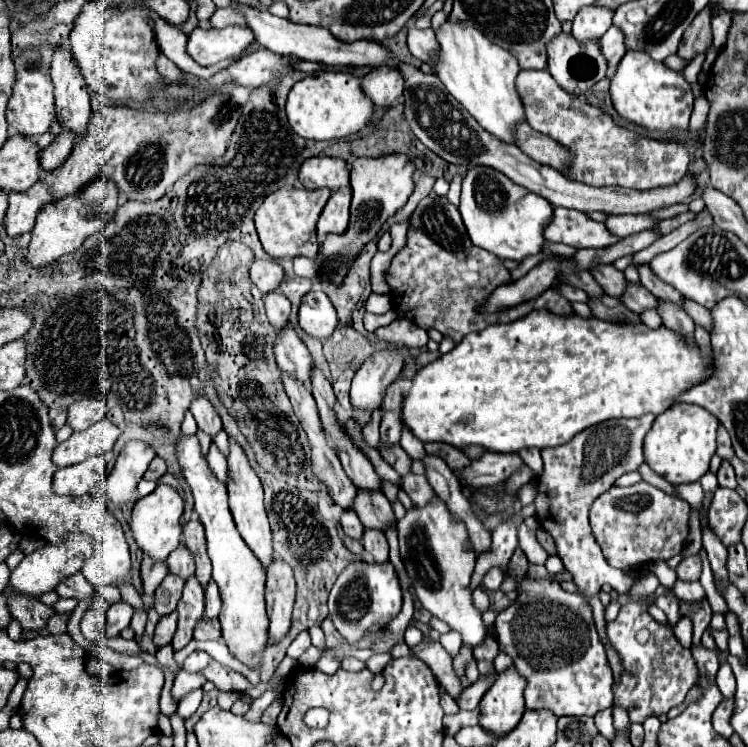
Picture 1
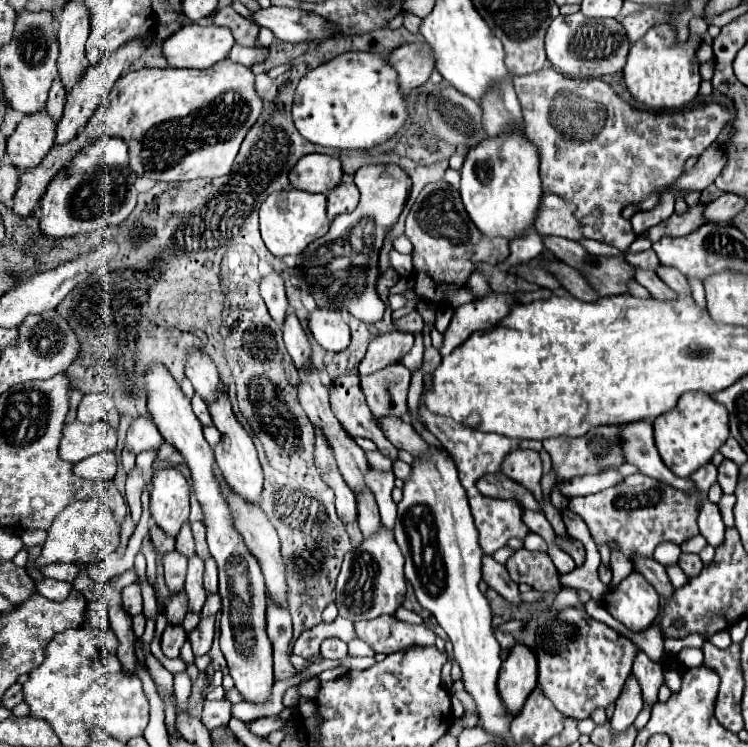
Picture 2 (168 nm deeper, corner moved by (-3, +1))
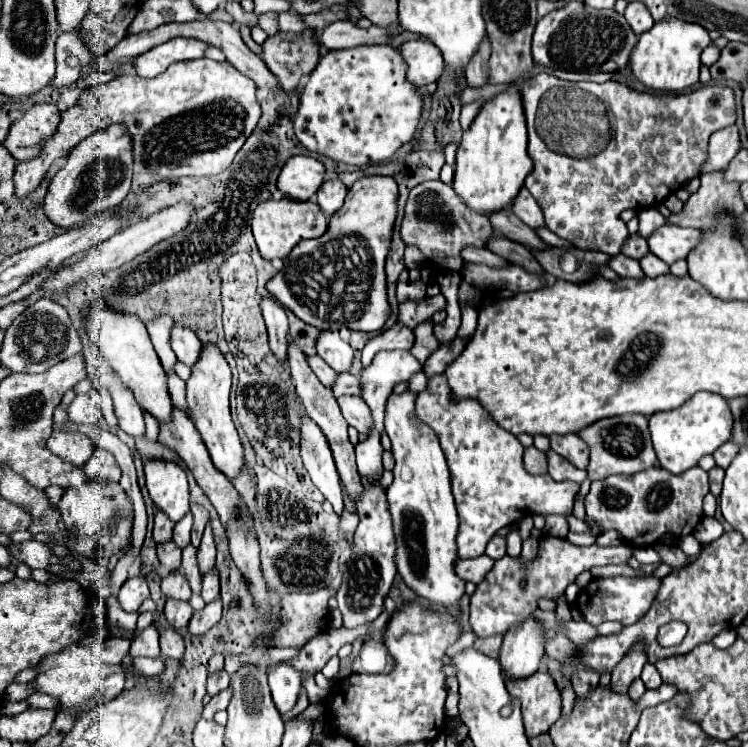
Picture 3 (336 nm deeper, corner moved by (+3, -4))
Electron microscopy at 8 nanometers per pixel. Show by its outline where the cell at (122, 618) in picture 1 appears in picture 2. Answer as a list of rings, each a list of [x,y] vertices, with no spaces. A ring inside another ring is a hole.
[[[136,583],[124,587],[124,591],[122,591],[122,605],[124,605],[124,611],[130,617],[142,613],[142,595],[140,595],[140,587]]]

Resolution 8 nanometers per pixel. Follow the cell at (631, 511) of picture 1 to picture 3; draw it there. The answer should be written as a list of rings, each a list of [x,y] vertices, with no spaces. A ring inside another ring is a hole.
[[[660,466],[646,468],[638,474],[614,474],[600,482],[592,482],[590,492],[586,496],[586,516],[594,518],[604,530],[618,530],[632,546],[654,546],[660,536],[676,534],[688,536],[702,520],[702,500],[708,494],[708,474],[694,466],[682,474],[670,474]]]

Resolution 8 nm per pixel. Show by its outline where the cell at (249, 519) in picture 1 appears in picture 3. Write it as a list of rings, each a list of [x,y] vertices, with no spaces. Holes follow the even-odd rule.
[[[212,344],[202,346],[200,358],[196,366],[192,366],[192,374],[186,380],[186,402],[190,418],[194,420],[194,426],[200,432],[202,442],[206,444],[214,466],[220,472],[224,472],[228,478],[236,478],[244,464],[244,452],[236,426],[230,418],[230,388],[232,388],[232,372],[224,354],[220,352],[218,346]]]

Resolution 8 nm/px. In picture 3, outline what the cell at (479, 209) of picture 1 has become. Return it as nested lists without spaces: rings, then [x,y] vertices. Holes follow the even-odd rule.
[[[512,84],[504,92],[484,102],[480,114],[464,132],[456,152],[456,172],[452,186],[474,212],[490,214],[512,204],[530,170],[532,160],[526,150],[524,106],[520,102],[518,86]]]

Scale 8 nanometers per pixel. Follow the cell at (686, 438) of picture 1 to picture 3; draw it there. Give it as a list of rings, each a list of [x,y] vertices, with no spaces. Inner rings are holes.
[[[698,392],[686,404],[676,410],[652,414],[650,418],[650,434],[654,442],[654,450],[662,468],[672,474],[682,474],[684,470],[698,464],[698,460],[706,454],[712,454],[732,436],[732,412],[726,398],[718,394]]]

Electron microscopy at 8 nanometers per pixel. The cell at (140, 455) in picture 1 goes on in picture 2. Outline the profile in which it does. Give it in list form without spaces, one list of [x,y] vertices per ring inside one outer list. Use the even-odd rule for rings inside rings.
[[[138,417],[136,421],[132,421],[126,441],[128,451],[132,455],[140,455],[144,451],[158,451],[160,445],[164,443],[162,435],[158,433],[158,427],[152,423],[152,419],[146,417]]]

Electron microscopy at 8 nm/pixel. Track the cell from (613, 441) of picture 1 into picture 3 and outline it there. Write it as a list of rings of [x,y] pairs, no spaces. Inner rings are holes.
[[[552,434],[550,436],[550,448],[554,452],[558,452],[560,456],[564,456],[574,466],[578,466],[580,470],[584,470],[588,466],[590,450],[588,450],[586,442],[582,442],[582,438],[578,434],[566,434],[566,436]]]

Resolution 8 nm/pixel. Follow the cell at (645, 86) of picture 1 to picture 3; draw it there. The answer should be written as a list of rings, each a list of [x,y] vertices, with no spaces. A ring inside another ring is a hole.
[[[666,18],[664,22],[656,22],[652,30],[640,36],[630,56],[632,74],[648,90],[682,92],[698,84],[700,54],[708,44],[710,44],[710,36],[708,30],[704,30],[704,26],[696,26],[694,22],[680,22],[678,18]]]

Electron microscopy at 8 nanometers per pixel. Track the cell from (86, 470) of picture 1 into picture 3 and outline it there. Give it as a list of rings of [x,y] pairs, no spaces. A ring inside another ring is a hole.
[[[96,448],[96,450],[94,450],[94,454],[90,456],[90,460],[88,460],[86,466],[84,466],[84,472],[86,472],[86,476],[90,476],[90,478],[104,476],[104,478],[108,478],[108,480],[112,480],[112,482],[118,482],[120,476],[122,476],[118,462],[116,462],[114,456],[112,456],[108,450],[104,450],[104,448]]]

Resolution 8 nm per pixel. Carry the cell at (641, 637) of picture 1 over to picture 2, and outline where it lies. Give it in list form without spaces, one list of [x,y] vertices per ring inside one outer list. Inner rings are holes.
[[[634,571],[620,583],[618,589],[606,595],[602,605],[630,631],[646,631],[660,611],[658,601],[656,589]]]

